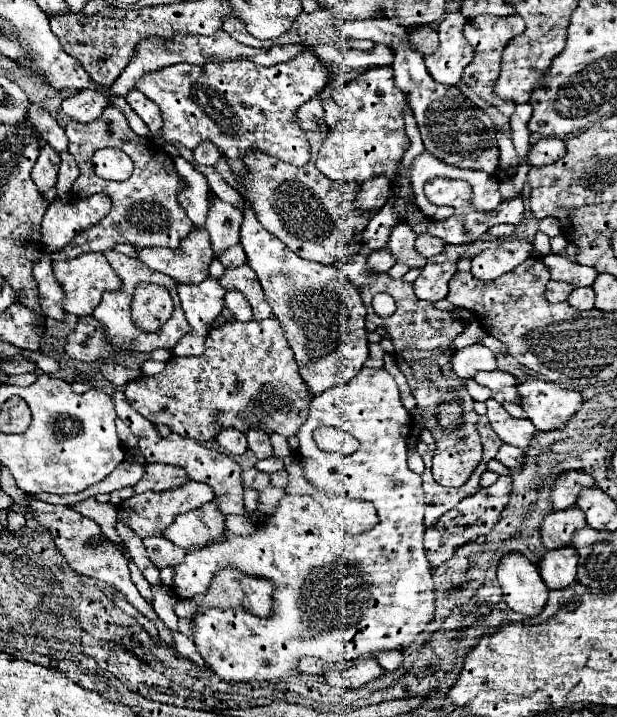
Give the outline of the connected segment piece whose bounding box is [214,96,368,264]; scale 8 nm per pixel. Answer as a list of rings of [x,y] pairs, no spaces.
[[[314,96],[306,104],[302,104],[296,112],[296,122],[304,130],[310,142],[310,162],[302,168],[288,166],[278,158],[252,150],[250,154],[242,156],[246,172],[234,174],[230,164],[220,158],[214,166],[216,172],[224,178],[224,182],[236,190],[240,190],[250,202],[260,224],[274,236],[278,236],[292,252],[300,258],[314,260],[320,264],[334,264],[342,258],[350,258],[360,252],[362,236],[358,236],[366,224],[366,214],[358,212],[354,206],[354,198],[358,192],[358,184],[354,182],[330,182],[320,170],[316,170],[316,158],[320,144],[328,132],[328,126],[322,116],[322,98]]]

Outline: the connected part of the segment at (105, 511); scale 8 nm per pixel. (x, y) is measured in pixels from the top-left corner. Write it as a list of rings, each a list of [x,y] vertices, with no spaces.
[[[86,498],[82,502],[72,504],[72,508],[76,512],[92,518],[102,528],[102,532],[104,532],[104,536],[108,540],[122,544],[122,540],[120,540],[120,536],[116,534],[116,528],[114,528],[116,526],[116,512],[118,512],[116,506],[112,506],[112,504],[100,504],[100,502],[96,502],[96,498]]]

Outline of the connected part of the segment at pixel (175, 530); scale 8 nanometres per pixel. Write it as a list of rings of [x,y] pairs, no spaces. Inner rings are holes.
[[[218,500],[206,502],[202,508],[180,514],[166,530],[164,536],[176,546],[192,552],[226,538],[226,516],[218,510]]]

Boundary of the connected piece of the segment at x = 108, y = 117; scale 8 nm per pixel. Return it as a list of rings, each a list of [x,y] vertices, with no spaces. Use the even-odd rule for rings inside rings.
[[[113,105],[108,106],[100,118],[96,118],[90,124],[78,124],[68,122],[65,128],[66,135],[70,138],[70,154],[76,158],[76,164],[80,168],[80,176],[72,184],[72,198],[86,200],[90,194],[106,194],[112,200],[112,210],[108,216],[98,222],[96,226],[88,228],[86,232],[80,232],[64,250],[52,252],[52,260],[66,260],[76,258],[82,252],[106,252],[112,244],[124,242],[132,246],[166,246],[172,250],[178,250],[182,240],[194,230],[194,224],[186,216],[184,208],[176,200],[176,192],[180,190],[180,180],[176,178],[176,168],[172,158],[158,146],[152,138],[140,138],[134,134],[124,118],[122,112]],[[98,148],[120,148],[134,160],[134,174],[132,178],[124,182],[108,182],[94,174],[92,168],[92,154]]]

